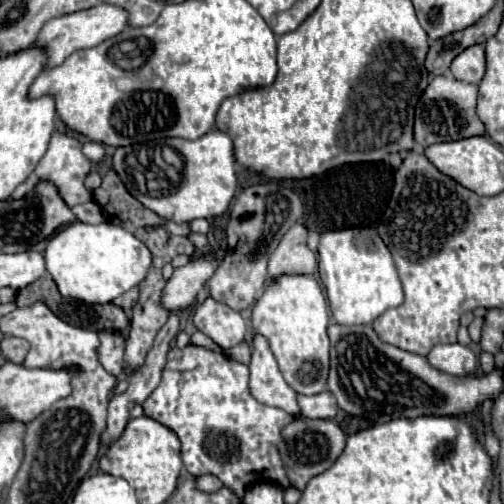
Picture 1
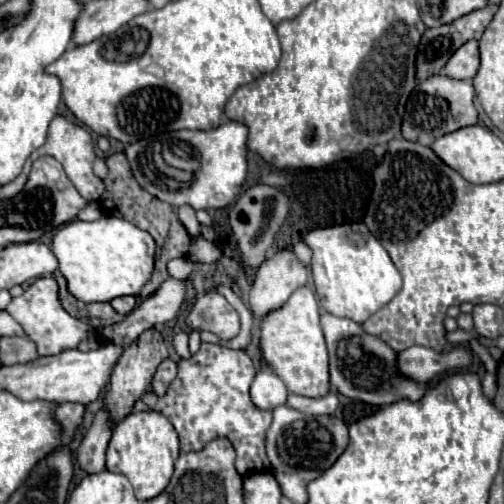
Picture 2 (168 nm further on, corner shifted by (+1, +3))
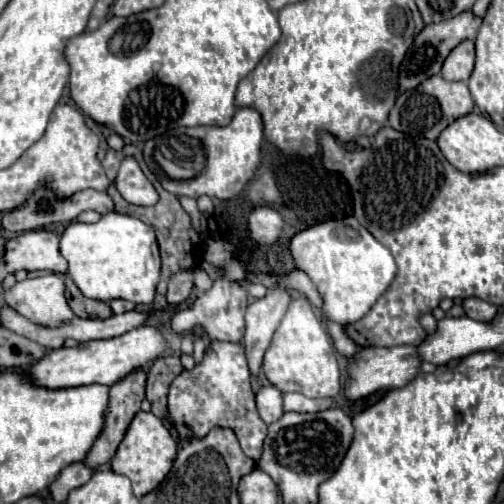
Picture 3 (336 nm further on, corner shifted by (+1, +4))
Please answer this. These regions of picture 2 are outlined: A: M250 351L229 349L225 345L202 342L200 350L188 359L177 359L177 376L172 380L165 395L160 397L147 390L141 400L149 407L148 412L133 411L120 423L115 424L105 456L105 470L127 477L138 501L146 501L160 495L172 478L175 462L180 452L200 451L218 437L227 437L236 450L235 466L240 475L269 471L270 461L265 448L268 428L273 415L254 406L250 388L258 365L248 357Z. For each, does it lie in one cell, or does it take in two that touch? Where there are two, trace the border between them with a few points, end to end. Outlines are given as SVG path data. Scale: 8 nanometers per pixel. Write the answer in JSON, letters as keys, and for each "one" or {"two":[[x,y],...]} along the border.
{"A":{"two":[[149,410],[156,410],[171,424],[177,434],[178,445],[181,451]]}}

